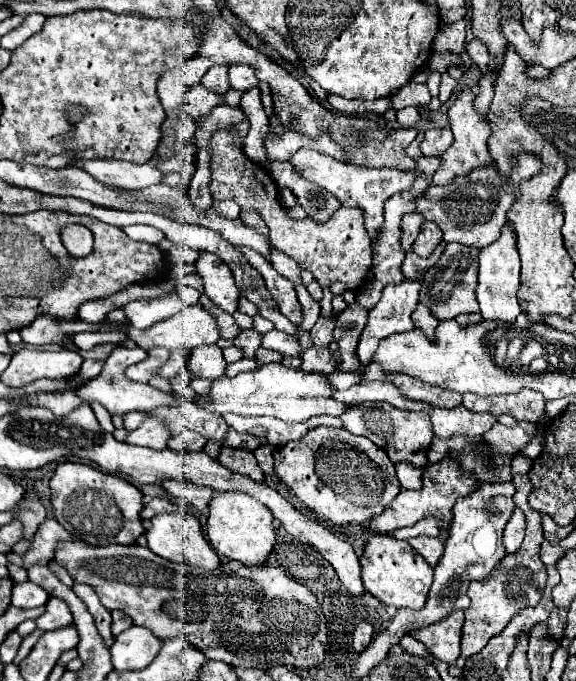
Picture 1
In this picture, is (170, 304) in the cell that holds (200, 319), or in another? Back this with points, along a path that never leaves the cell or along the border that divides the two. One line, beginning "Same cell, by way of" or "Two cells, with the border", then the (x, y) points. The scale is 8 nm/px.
Two cells, with the border (128, 322), (132, 323), (136, 328), (146, 329), (175, 316), (185, 307)

